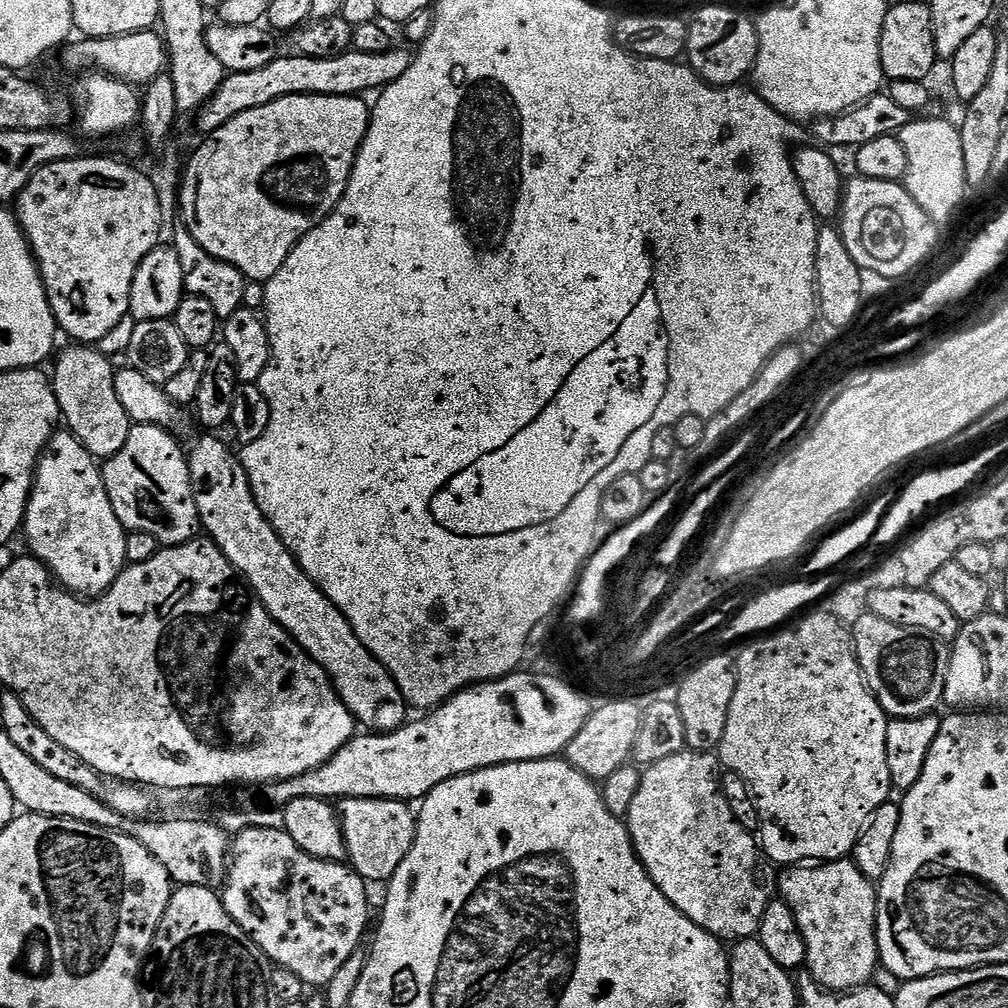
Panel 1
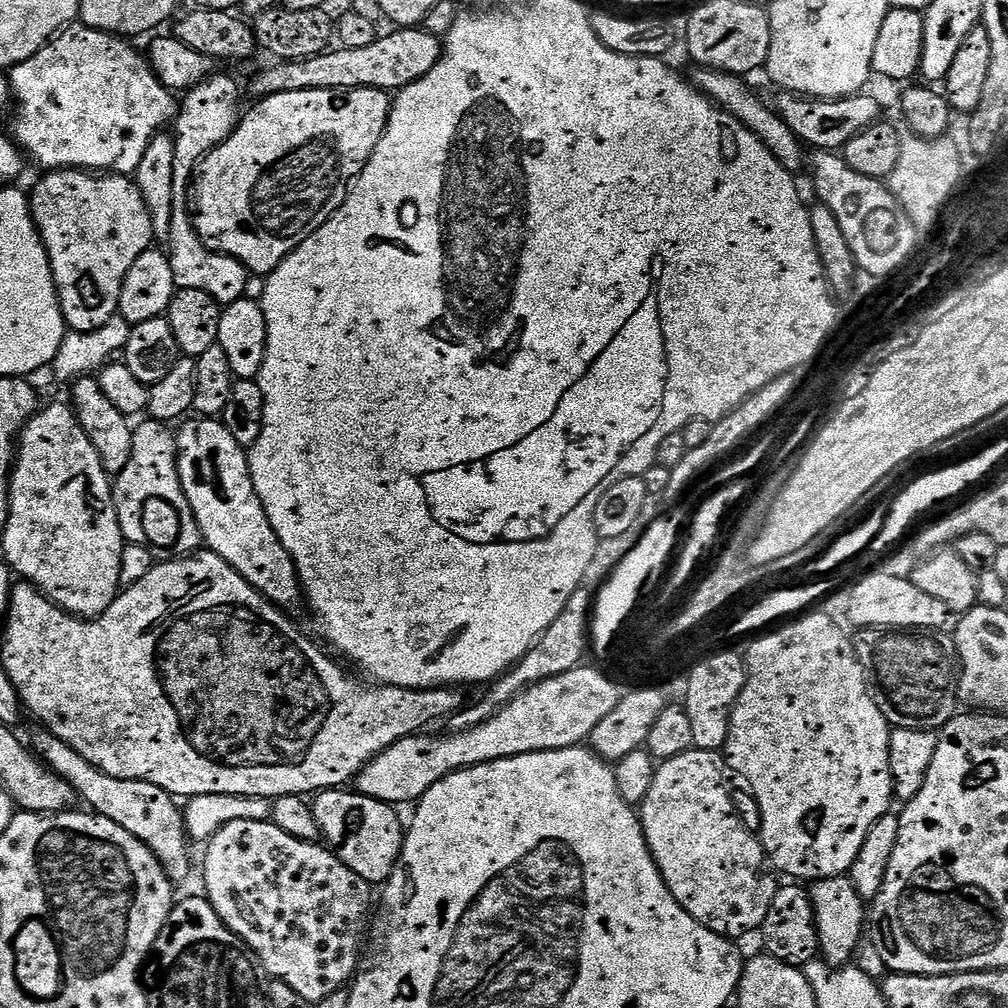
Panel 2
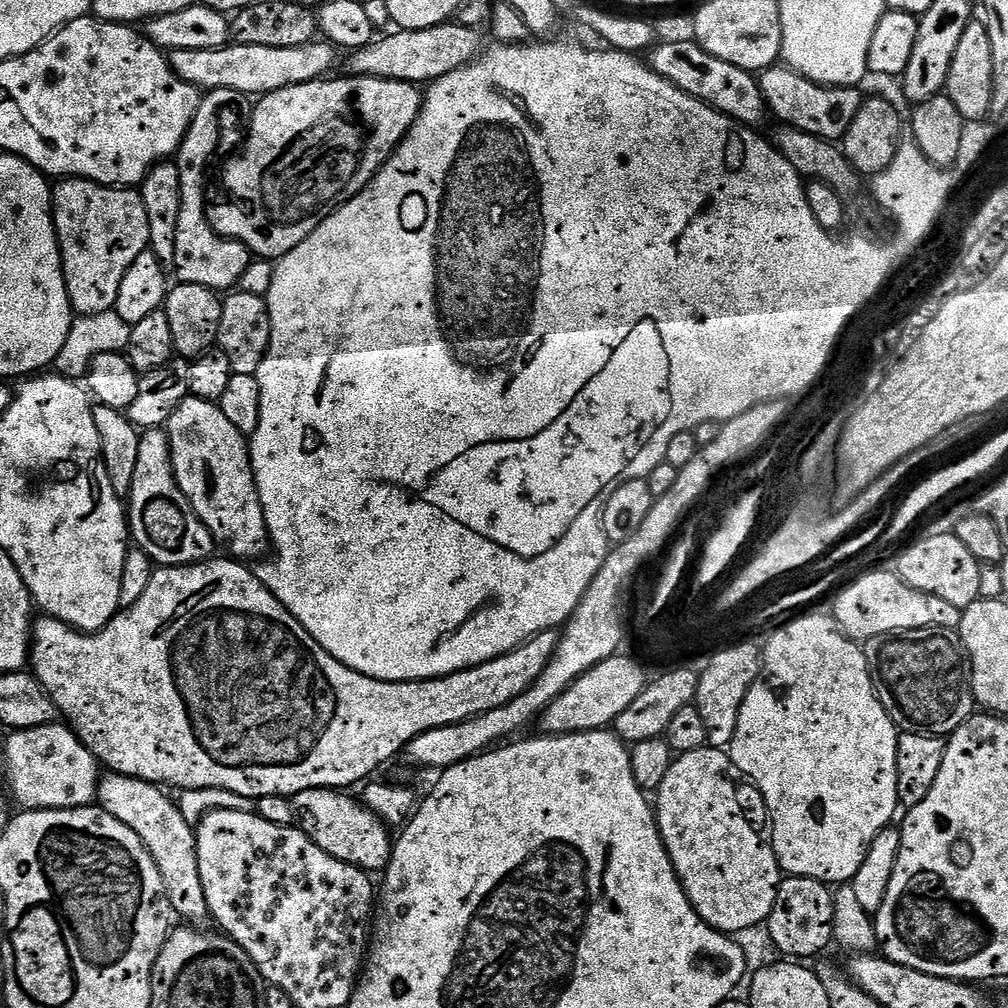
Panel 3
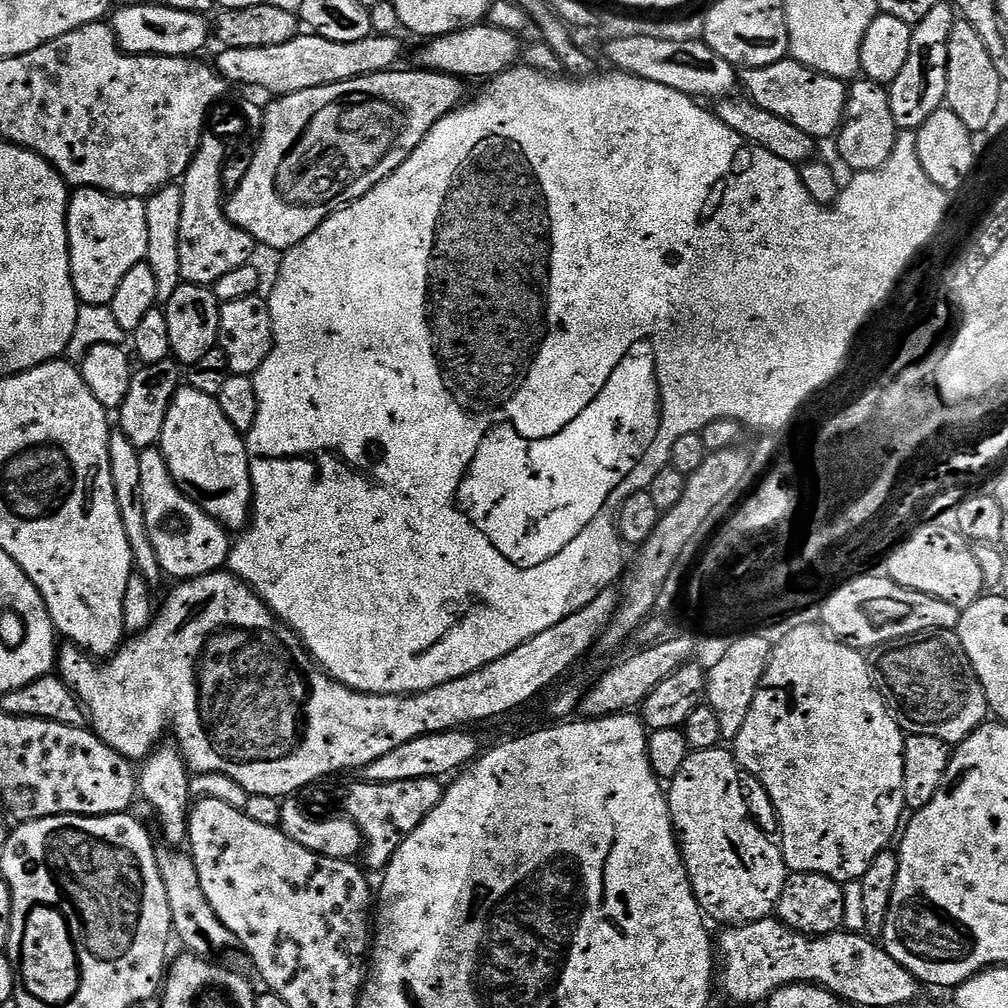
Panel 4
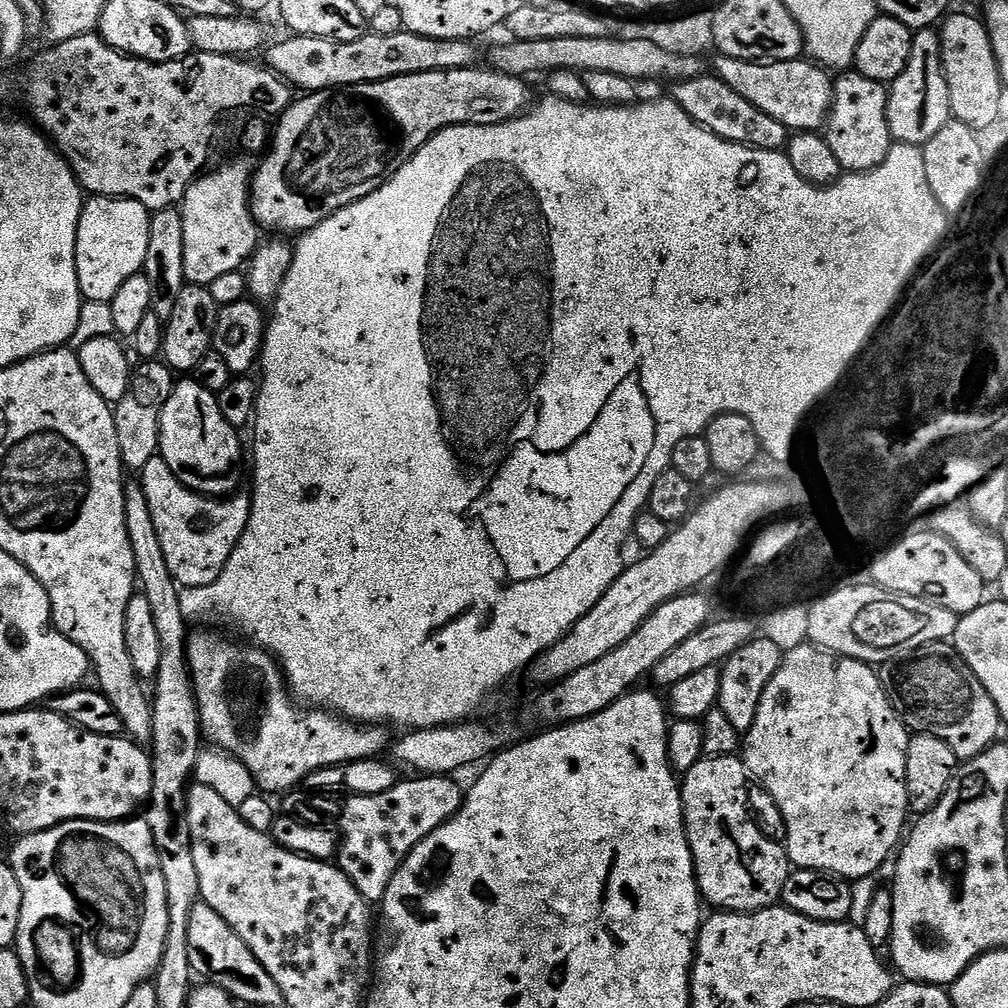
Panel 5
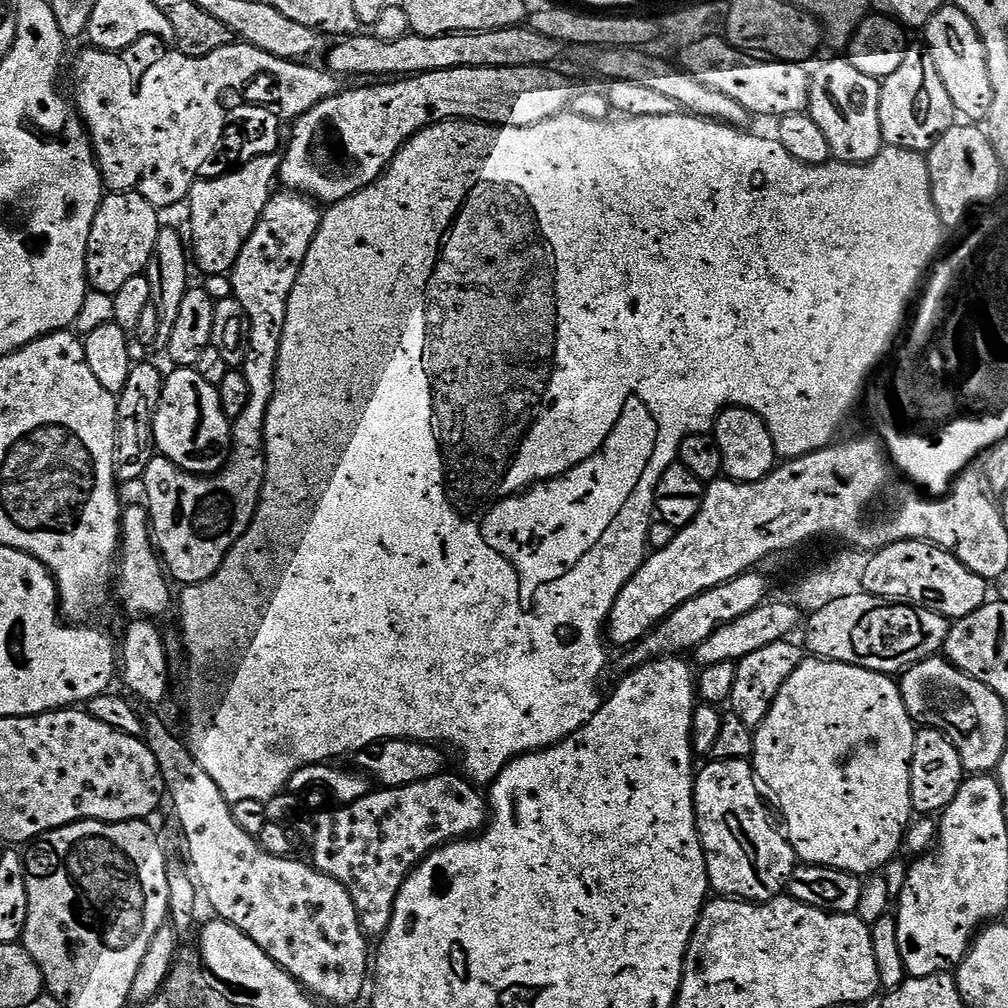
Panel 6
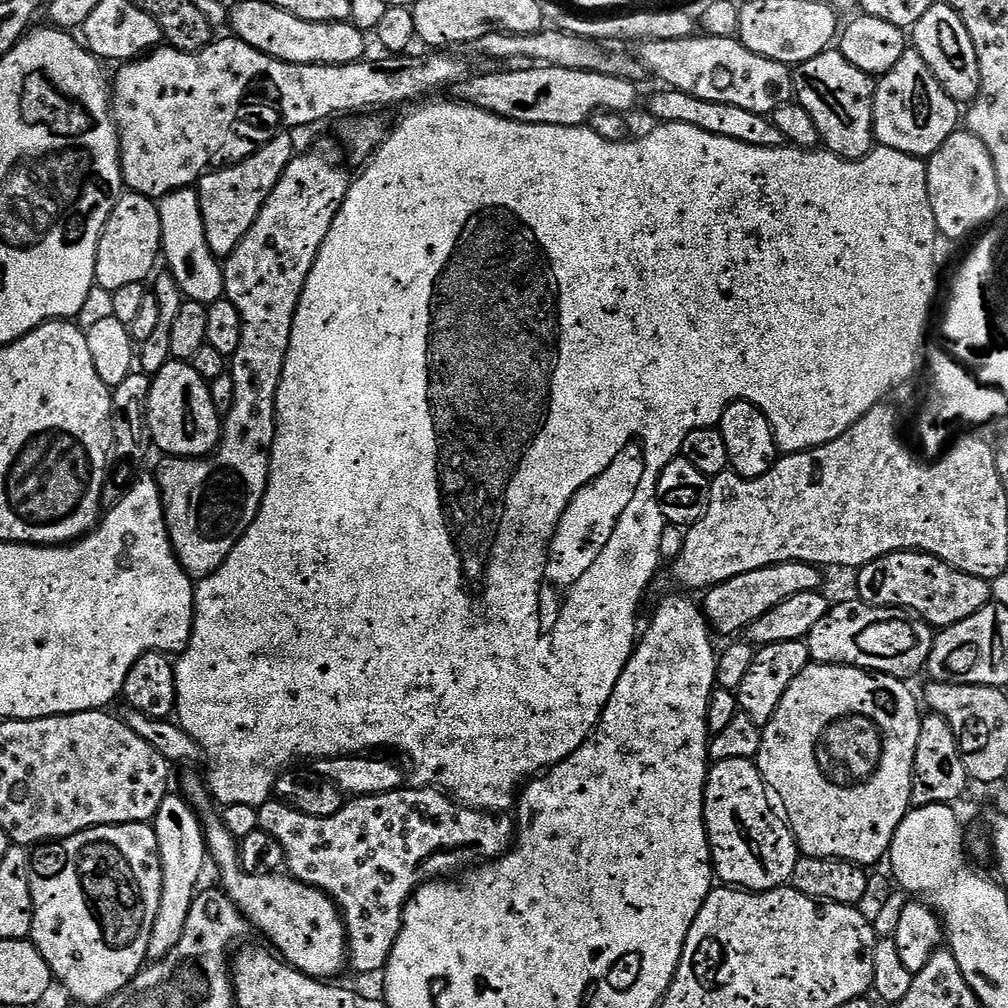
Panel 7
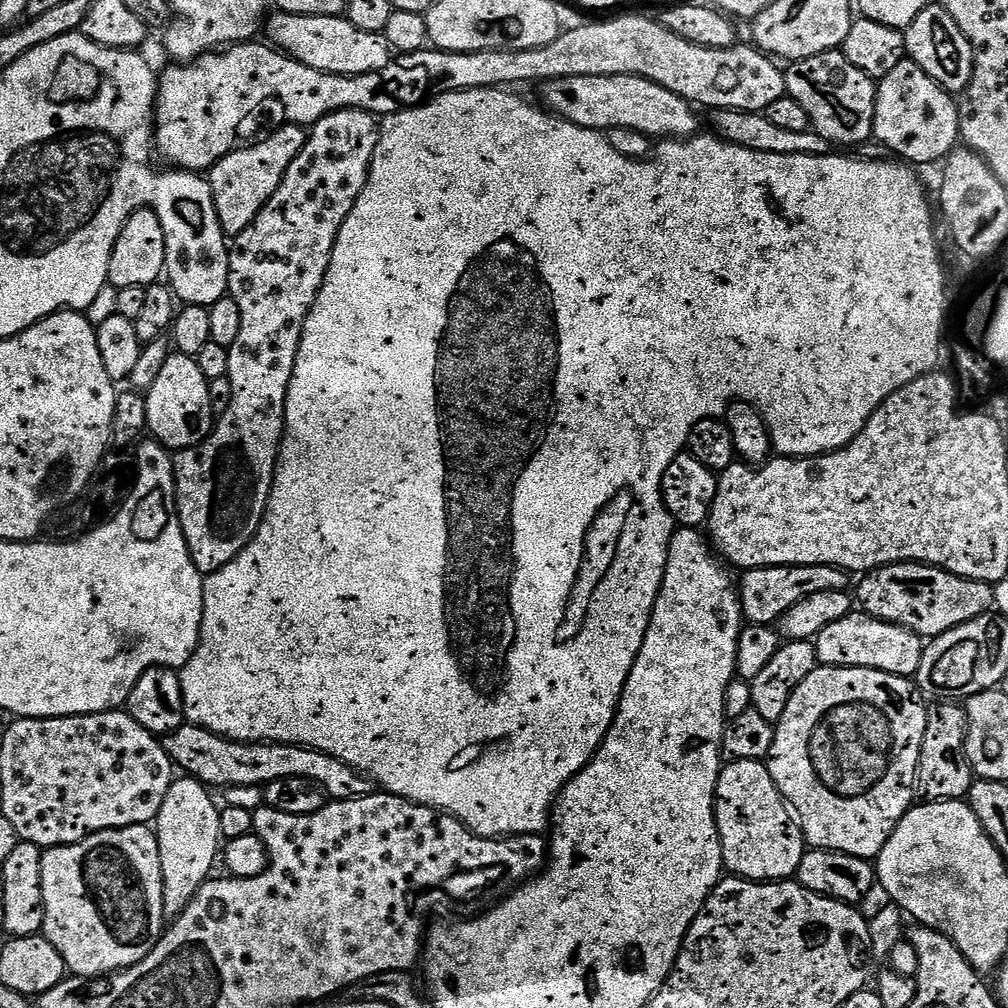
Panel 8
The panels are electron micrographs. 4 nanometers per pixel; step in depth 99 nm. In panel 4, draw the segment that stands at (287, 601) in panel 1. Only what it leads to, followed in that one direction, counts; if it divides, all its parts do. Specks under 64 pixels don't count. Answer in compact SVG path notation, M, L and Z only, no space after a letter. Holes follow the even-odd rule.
M181 386L170 402L166 426L162 426L162 438L158 447L166 458L174 482L207 516L229 530L243 530L248 527L253 513L248 446L242 433L230 426L226 414L222 414L222 406L214 396L202 394L202 390Z

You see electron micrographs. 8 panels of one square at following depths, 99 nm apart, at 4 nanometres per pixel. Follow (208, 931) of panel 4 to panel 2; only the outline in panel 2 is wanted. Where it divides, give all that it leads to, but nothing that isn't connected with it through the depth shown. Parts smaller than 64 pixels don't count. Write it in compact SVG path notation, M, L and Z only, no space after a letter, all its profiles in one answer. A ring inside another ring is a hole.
M40 730L30 740L30 747L52 772L74 786L77 797L83 803L85 800L88 803L85 805L91 811L97 816L110 818L110 822L118 822L122 830L134 834L134 838L142 841L160 859L160 865L164 867L169 880L179 882L191 874L192 856L188 853L190 841L188 831L184 829L184 814L177 797L150 782L114 778L98 770L98 766L86 762L86 758L82 758L82 754L74 750L74 746L66 746L66 742L62 742L62 738L58 738L53 732Z

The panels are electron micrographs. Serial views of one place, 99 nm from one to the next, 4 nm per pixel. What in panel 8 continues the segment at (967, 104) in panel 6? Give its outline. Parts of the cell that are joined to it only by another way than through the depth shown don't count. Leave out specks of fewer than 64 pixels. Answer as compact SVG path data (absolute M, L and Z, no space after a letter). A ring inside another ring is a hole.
M932 3L926 10L922 10L922 14L918 14L918 18L914 18L914 22L904 32L904 47L907 59L930 74L930 78L937 80L944 91L960 94L971 82L974 58L970 42L966 34L958 30L958 22L954 22L954 18L950 18L950 14L946 14L939 3Z

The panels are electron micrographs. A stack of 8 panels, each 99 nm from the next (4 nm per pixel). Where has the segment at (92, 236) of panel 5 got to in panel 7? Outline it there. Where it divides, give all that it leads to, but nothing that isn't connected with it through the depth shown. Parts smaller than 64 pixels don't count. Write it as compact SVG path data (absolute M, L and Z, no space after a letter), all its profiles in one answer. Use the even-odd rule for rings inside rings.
M125 191L116 201L106 222L106 230L102 230L102 238L98 242L95 287L113 293L122 290L122 286L144 284L147 276L151 277L157 271L156 259L162 256L163 240L157 201L151 196Z

